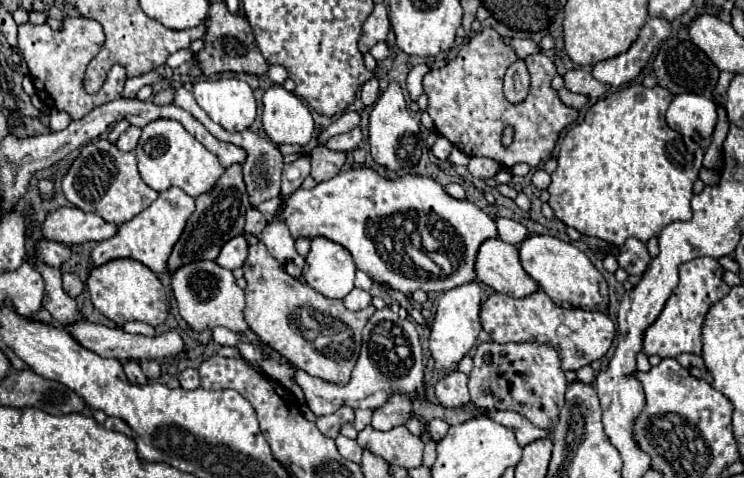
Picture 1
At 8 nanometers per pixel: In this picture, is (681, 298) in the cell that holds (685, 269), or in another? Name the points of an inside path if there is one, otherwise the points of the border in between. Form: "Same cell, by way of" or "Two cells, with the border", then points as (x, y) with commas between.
Same cell, by way of (688, 281)

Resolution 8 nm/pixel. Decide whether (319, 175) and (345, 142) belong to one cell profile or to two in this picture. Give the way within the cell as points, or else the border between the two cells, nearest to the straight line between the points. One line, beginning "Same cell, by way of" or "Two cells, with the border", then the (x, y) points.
Two cells, with the border (326, 146), (329, 150), (343, 151), (349, 154)

